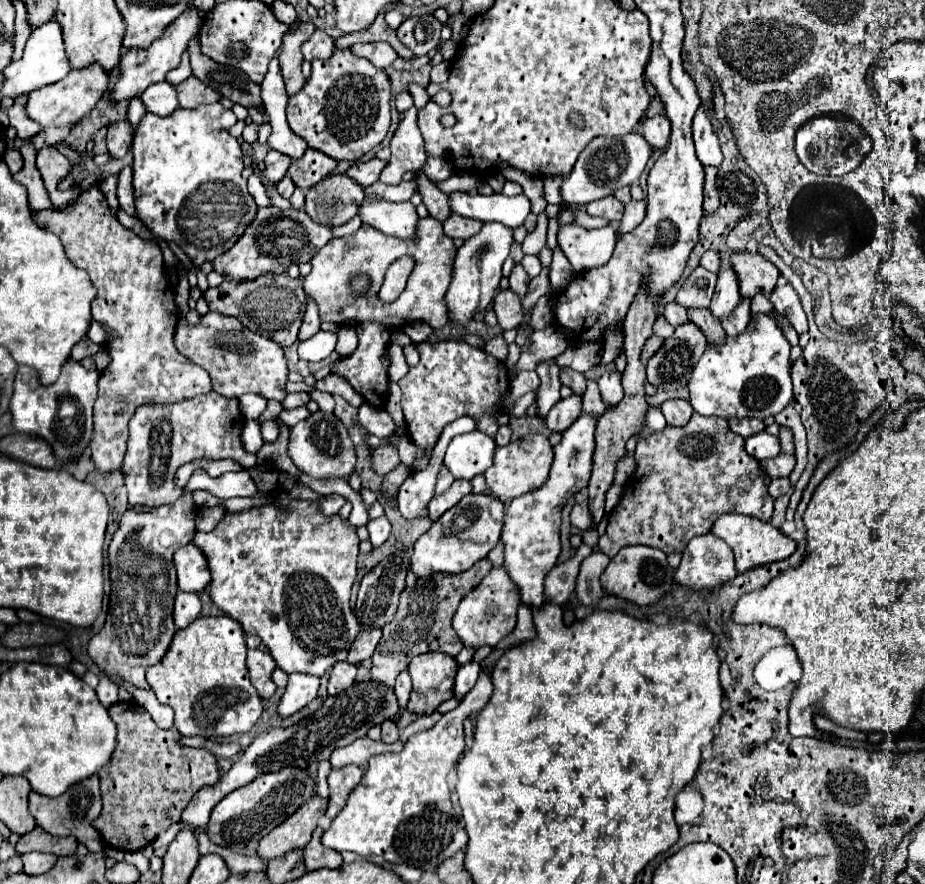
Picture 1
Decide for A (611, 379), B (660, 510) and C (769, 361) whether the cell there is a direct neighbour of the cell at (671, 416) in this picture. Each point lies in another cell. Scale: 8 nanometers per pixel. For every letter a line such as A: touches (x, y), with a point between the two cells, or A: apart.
A: apart
B: touches (683, 425)
C: touches (691, 405)

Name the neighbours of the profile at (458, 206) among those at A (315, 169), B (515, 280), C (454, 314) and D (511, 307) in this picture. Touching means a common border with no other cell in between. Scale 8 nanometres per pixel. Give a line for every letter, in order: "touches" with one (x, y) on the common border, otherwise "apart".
A: apart
B: apart
C: touches (500, 223)
D: apart

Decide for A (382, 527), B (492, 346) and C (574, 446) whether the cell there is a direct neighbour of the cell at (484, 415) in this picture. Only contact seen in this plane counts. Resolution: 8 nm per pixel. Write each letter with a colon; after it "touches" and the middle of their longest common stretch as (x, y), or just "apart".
A: apart
B: touches (493, 356)
C: apart

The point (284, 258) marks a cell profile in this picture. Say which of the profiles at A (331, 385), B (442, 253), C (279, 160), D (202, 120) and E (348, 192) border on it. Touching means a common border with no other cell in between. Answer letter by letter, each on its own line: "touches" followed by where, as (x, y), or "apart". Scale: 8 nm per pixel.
A: apart
B: touches (319, 249)
C: apart
D: touches (238, 238)
E: touches (314, 220)

